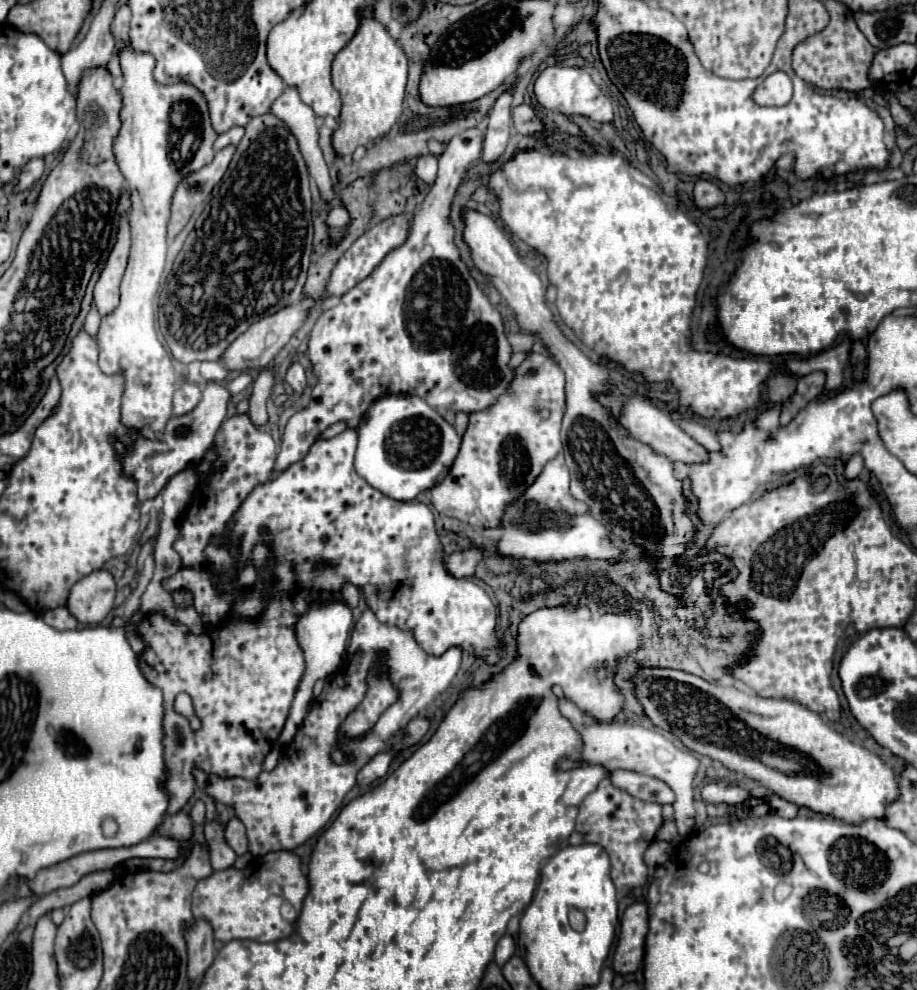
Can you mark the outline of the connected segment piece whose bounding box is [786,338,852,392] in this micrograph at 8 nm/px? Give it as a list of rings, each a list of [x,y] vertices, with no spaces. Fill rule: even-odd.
[[[844,338],[838,346],[828,348],[808,360],[790,360],[786,362],[786,368],[792,370],[794,376],[806,376],[814,370],[824,370],[826,372],[826,392],[836,392],[842,386],[842,372],[844,364],[850,354],[850,340]]]

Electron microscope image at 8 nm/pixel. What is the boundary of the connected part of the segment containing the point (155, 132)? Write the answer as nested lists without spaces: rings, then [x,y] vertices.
[[[124,4],[118,8],[114,20],[112,20],[112,36],[114,40],[122,42],[124,46],[118,50],[120,66],[122,66],[122,130],[114,142],[114,154],[120,172],[128,180],[130,186],[130,196],[132,196],[132,210],[128,214],[130,228],[132,228],[132,252],[128,260],[128,268],[122,280],[122,296],[120,296],[120,306],[112,316],[102,318],[100,330],[98,330],[98,366],[104,374],[122,374],[124,376],[124,392],[122,392],[122,424],[128,428],[144,430],[146,426],[152,428],[154,432],[162,432],[166,420],[172,414],[172,394],[176,386],[176,374],[172,368],[172,360],[164,346],[158,340],[154,320],[156,320],[156,298],[158,298],[158,288],[160,288],[160,278],[164,272],[164,260],[166,260],[166,224],[170,218],[170,200],[176,184],[188,174],[194,172],[196,168],[202,168],[208,164],[214,156],[214,140],[218,134],[210,126],[210,116],[208,116],[208,104],[204,94],[188,84],[188,82],[176,82],[176,84],[160,84],[154,80],[152,70],[156,66],[156,58],[150,52],[138,52],[130,46],[130,6]]]

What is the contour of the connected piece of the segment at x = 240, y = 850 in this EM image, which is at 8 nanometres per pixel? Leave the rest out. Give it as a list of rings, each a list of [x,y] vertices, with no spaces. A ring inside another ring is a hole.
[[[230,818],[228,826],[226,826],[226,842],[228,842],[228,846],[230,846],[238,856],[244,856],[244,854],[248,852],[246,832],[244,832],[244,826],[240,824],[238,818]]]

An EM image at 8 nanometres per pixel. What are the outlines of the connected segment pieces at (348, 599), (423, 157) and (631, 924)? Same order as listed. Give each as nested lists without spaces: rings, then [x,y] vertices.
[[[346,582],[346,584],[342,586],[340,594],[342,594],[342,598],[344,598],[344,602],[346,602],[348,606],[356,608],[356,604],[358,604],[358,598],[360,598],[360,590],[358,590],[358,588],[356,588],[352,582]]]
[[[420,154],[416,158],[416,166],[414,166],[414,174],[418,178],[422,178],[426,184],[434,184],[434,178],[436,178],[436,172],[438,172],[438,158],[436,154]]]
[[[630,904],[620,920],[620,936],[616,952],[612,958],[612,968],[616,974],[632,974],[644,958],[644,938],[648,932],[648,912],[646,904]]]

